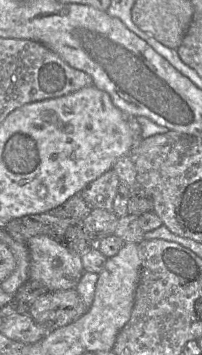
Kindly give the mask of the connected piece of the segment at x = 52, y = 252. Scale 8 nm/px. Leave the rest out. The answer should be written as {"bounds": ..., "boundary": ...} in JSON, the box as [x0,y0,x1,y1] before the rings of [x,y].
{"bounds":[26,235,84,292],"boundary":[[[36,235],[26,244],[30,254],[30,280],[40,282],[49,292],[76,288],[84,273],[81,255],[47,235]]]}

